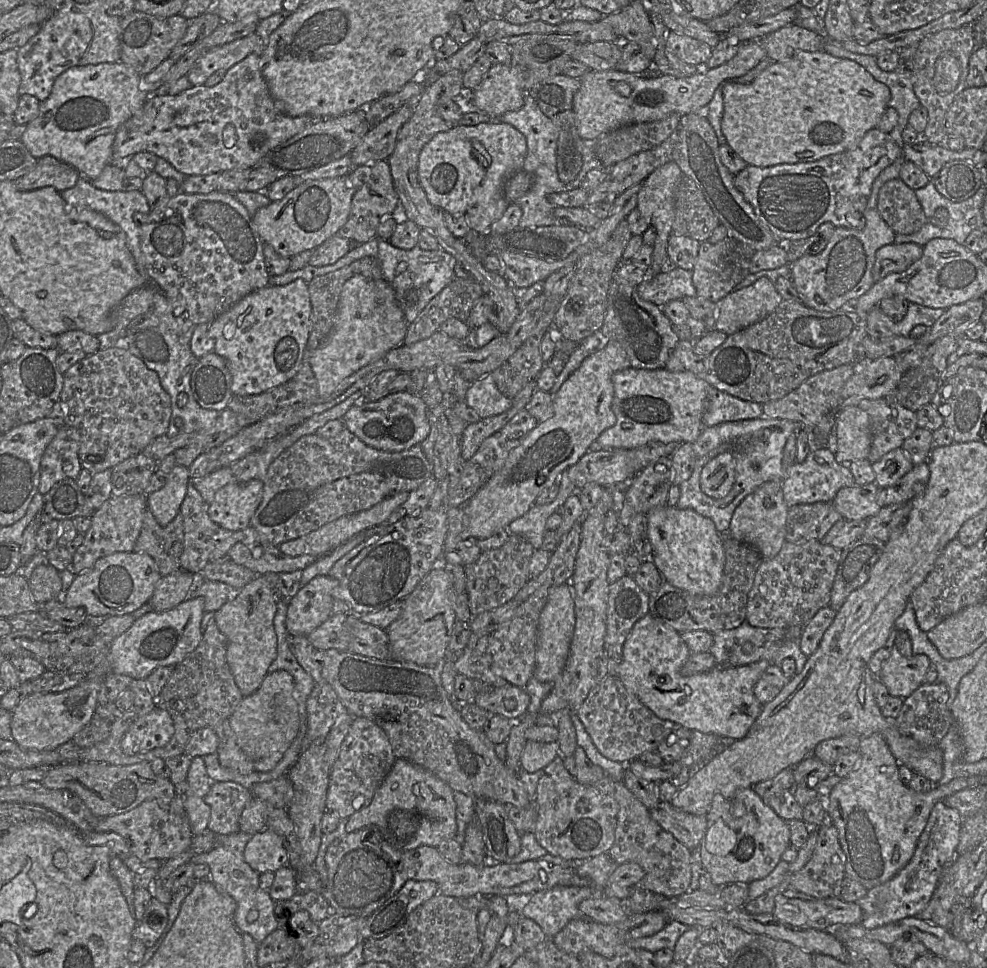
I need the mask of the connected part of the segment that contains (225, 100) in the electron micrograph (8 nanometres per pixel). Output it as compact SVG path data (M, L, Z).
M253 52L228 69L222 81L215 86L192 86L177 95L169 95L167 92L150 95L143 107L117 130L112 158L114 163L123 163L138 152L151 152L186 176L249 170L270 150L317 120L310 116L290 117L277 108L262 75L261 52Z

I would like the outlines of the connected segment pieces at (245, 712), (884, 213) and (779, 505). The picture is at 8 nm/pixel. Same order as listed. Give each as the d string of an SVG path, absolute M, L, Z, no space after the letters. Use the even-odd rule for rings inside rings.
M285 670L267 674L257 691L241 700L229 720L237 744L251 761L254 771L269 772L273 770L296 738L300 726L298 705L294 698L294 679L292 675Z
M899 178L887 181L880 188L876 209L895 234L913 234L925 223L915 191Z
M782 480L768 481L747 495L737 506L725 535L753 546L759 551L763 560L773 559L785 542L787 513Z

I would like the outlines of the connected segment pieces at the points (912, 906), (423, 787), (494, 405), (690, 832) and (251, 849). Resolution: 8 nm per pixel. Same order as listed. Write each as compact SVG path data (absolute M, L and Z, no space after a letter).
M943 801L933 806L907 865L889 881L869 889L866 895L856 902L863 912L860 925L866 929L874 929L907 917L918 917L930 902L942 872L956 859L964 818L958 810L945 805Z
M396 758L391 771L375 792L371 803L347 819L345 832L348 834L364 827L377 828L382 839L399 851L409 851L420 846L437 848L441 842L455 839L457 834L454 790L430 771L408 760Z
M491 374L472 382L464 401L481 419L499 415L512 406L512 399L498 390Z
M660 801L652 809L650 816L665 831L691 852L698 850L708 829L707 816L694 815L673 807L669 802Z
M265 828L251 837L244 850L245 862L256 872L276 872L289 865L289 857L282 838L273 830Z

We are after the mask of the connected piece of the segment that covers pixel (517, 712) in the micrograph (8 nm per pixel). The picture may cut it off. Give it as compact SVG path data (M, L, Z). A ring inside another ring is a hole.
M507 683L483 694L477 694L473 703L487 711L488 714L498 714L511 721L516 721L527 713L530 697L524 688ZM505 699L516 700L516 708L508 710L504 704Z

